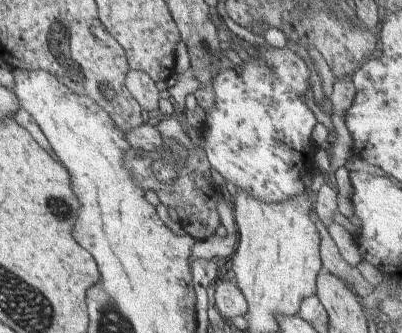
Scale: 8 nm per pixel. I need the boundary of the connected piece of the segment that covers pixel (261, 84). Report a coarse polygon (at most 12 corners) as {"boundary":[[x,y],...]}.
{"boundary":[[257,48],[214,78],[205,153],[266,202],[305,193],[309,69]]}

